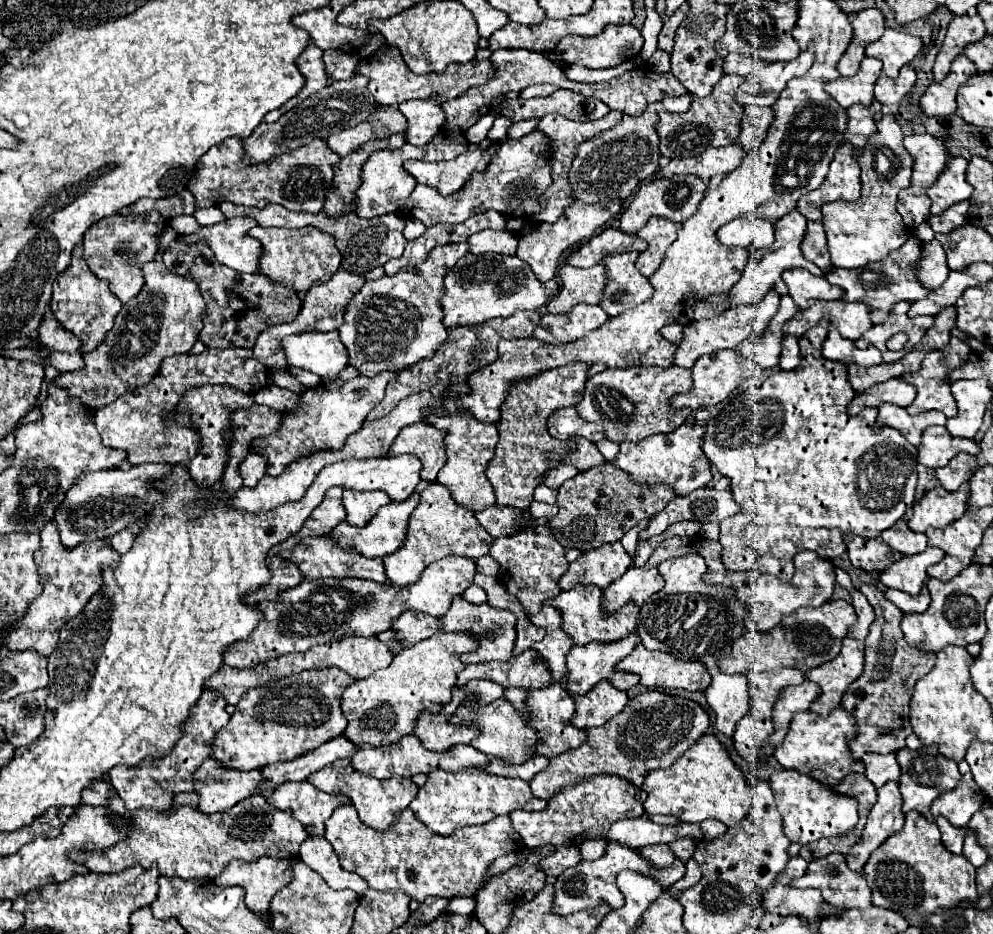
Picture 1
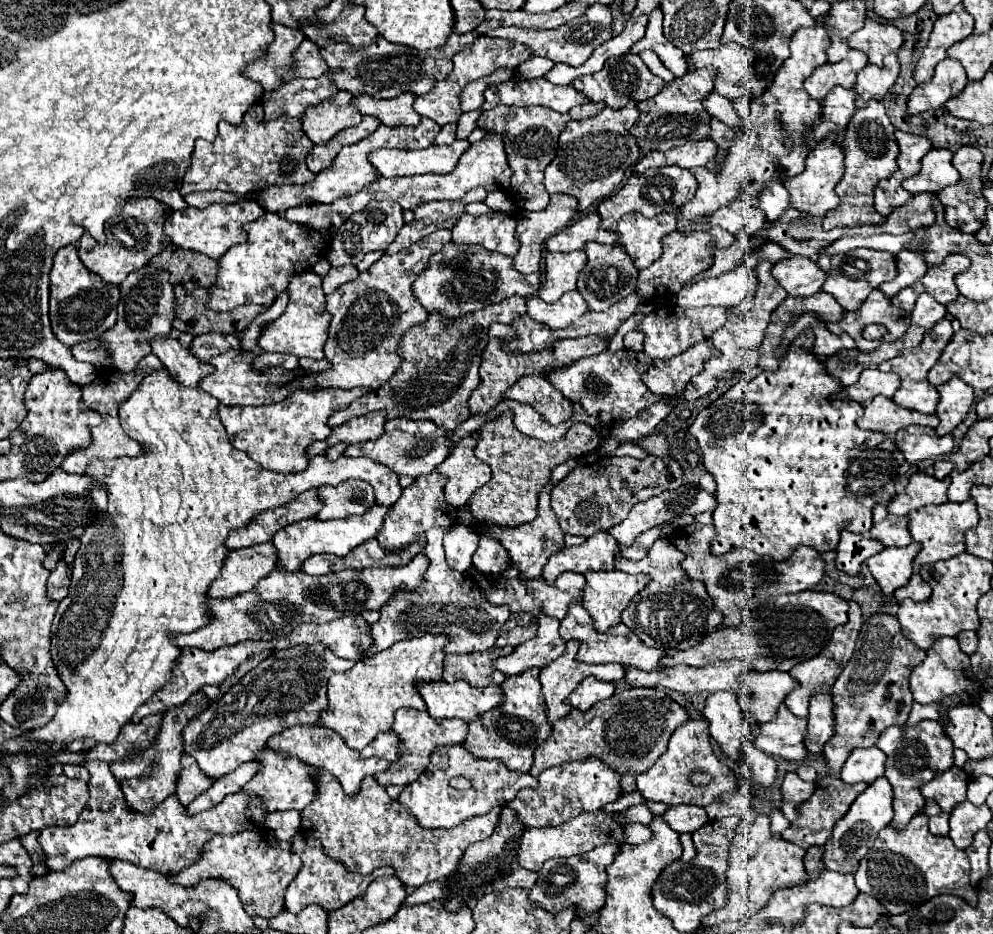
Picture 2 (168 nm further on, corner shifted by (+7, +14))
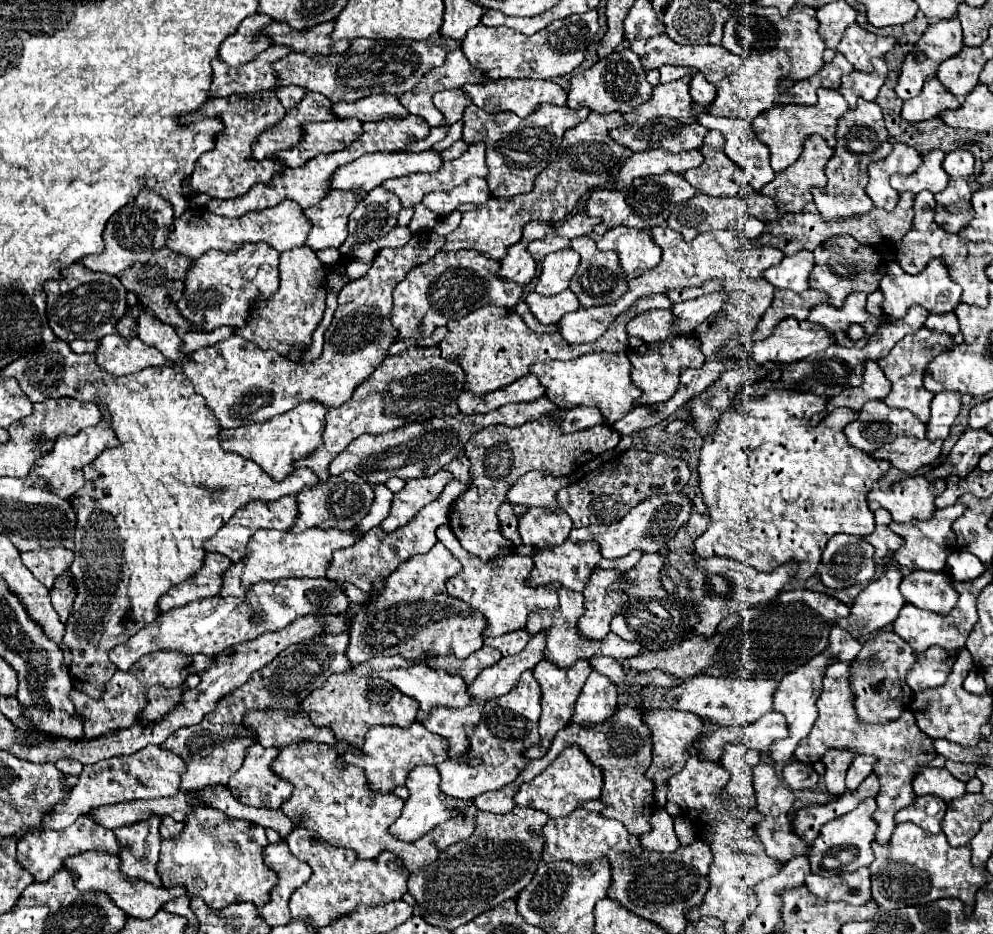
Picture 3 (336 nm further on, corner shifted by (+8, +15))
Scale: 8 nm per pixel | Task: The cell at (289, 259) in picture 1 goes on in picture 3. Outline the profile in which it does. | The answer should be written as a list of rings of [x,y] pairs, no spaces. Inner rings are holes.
[[[254,243],[244,245],[238,251],[232,253],[220,253],[210,251],[196,259],[196,263],[190,267],[186,281],[184,281],[184,295],[178,301],[180,315],[192,325],[192,331],[214,331],[216,327],[242,327],[248,319],[248,313],[252,309],[252,303],[256,301],[258,293],[270,297],[278,289],[278,257],[280,253],[272,249],[266,243]]]

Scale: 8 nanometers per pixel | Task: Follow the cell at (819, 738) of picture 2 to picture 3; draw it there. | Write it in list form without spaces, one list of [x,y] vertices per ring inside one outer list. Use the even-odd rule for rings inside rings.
[[[836,663],[830,665],[826,669],[824,675],[824,689],[822,695],[818,697],[818,711],[820,717],[814,723],[814,729],[810,731],[808,737],[804,737],[798,743],[798,749],[794,753],[794,759],[798,759],[800,763],[816,763],[820,761],[820,757],[826,753],[826,749],[846,749],[856,754],[874,755],[876,763],[873,766],[873,772],[880,776],[880,791],[876,795],[876,805],[878,809],[874,811],[874,821],[878,825],[876,831],[876,841],[880,845],[888,845],[890,835],[894,833],[894,815],[896,811],[900,811],[902,807],[910,805],[912,799],[912,779],[916,775],[916,767],[920,763],[930,763],[936,753],[934,753],[934,745],[932,739],[926,737],[926,733],[922,733],[916,727],[914,721],[914,713],[910,709],[906,709],[898,719],[890,721],[890,723],[862,723],[854,711],[854,691],[850,689],[850,665],[852,663]]]

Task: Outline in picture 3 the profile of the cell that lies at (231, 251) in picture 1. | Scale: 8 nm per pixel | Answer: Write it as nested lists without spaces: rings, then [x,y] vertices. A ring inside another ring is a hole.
[[[282,201],[276,207],[250,212],[240,219],[220,217],[206,209],[188,209],[180,219],[174,221],[174,231],[166,239],[166,247],[172,249],[174,253],[186,255],[190,259],[198,259],[208,249],[218,249],[222,253],[228,253],[244,247],[246,243],[266,241],[270,247],[282,253],[294,247],[304,247],[310,229],[312,229],[312,223],[306,221],[302,209],[292,201]]]

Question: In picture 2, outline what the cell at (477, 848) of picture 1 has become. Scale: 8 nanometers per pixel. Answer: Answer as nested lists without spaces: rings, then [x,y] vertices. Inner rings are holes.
[[[317,770],[317,798],[301,812],[301,832],[311,834],[321,840],[323,852],[347,866],[357,874],[369,876],[377,868],[393,868],[397,878],[405,886],[421,886],[433,880],[445,880],[459,872],[465,850],[491,836],[499,824],[501,806],[493,808],[485,816],[471,818],[455,828],[427,830],[415,822],[415,816],[407,812],[397,800],[393,800],[385,786],[381,786],[375,776],[363,780],[361,792],[351,798],[343,792],[339,780],[325,770]]]

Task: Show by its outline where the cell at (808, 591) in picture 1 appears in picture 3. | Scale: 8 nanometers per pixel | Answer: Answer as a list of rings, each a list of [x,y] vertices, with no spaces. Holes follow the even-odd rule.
[[[692,509],[688,523],[680,527],[676,537],[670,539],[670,543],[666,545],[670,553],[666,555],[666,567],[662,567],[660,571],[660,585],[670,595],[692,601],[694,611],[700,617],[698,625],[694,627],[694,633],[710,637],[716,631],[718,623],[726,619],[728,615],[774,599],[788,583],[794,581],[794,563],[790,561],[776,567],[770,573],[762,573],[734,559],[724,559],[724,557],[694,559],[692,555],[694,541],[707,530],[708,521],[710,521],[708,515],[700,515],[696,509]],[[682,551],[688,551],[688,553],[682,553]]]

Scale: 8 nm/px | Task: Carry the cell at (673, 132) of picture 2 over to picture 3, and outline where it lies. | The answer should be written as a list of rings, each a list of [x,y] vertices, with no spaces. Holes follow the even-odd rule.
[[[682,77],[668,85],[658,85],[654,89],[652,97],[644,105],[634,109],[630,115],[624,115],[626,123],[622,127],[610,131],[612,139],[630,151],[662,147],[670,153],[680,153],[680,151],[700,149],[708,129],[702,127],[700,123],[696,123],[694,115],[690,113],[692,97],[688,93],[688,85],[690,85],[690,77]]]

